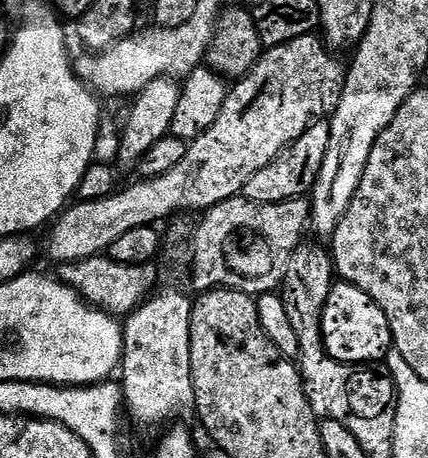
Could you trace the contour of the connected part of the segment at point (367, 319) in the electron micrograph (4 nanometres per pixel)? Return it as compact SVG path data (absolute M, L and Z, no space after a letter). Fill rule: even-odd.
M348 283L334 284L321 316L321 338L325 352L348 365L381 363L393 344L391 327L385 312L359 287Z

